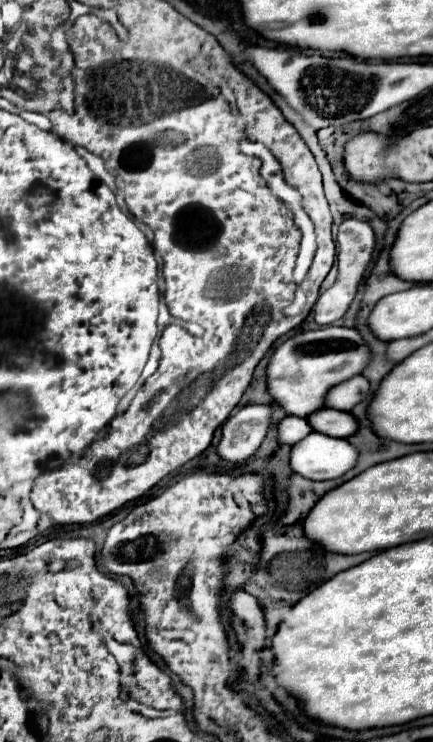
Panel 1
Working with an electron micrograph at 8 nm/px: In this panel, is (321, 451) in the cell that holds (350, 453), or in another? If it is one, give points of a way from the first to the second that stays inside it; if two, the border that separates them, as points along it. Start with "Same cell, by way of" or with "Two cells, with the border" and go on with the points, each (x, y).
Same cell, by way of (335, 459)

